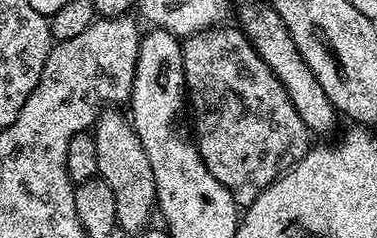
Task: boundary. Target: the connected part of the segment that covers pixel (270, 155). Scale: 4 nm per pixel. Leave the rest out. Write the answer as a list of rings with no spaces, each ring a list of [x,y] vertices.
[[[214,27],[204,29],[181,41],[185,87],[187,90],[187,101],[191,106],[191,113],[193,109],[193,125],[191,124],[191,129],[195,134],[195,144],[199,155],[203,159],[203,163],[207,167],[207,171],[211,171],[211,175],[215,175],[215,179],[219,179],[219,183],[223,183],[223,187],[227,187],[227,191],[231,191],[231,195],[236,199],[238,206],[248,207],[276,177],[281,177],[295,162],[303,159],[303,155],[308,153],[311,148],[311,134],[308,127],[303,123],[303,119],[299,119],[299,111],[295,111],[295,103],[291,103],[291,99],[287,95],[283,83],[279,83],[279,79],[273,74],[271,67],[267,67],[267,63],[263,63],[263,59],[257,54],[255,47],[251,44],[248,37],[241,32],[240,28],[225,28]]]

